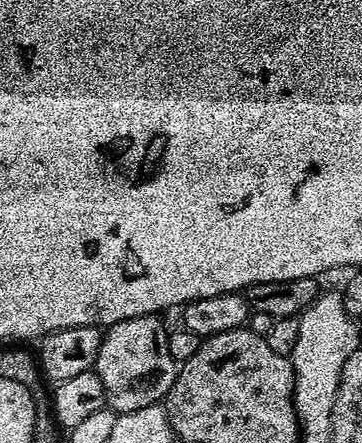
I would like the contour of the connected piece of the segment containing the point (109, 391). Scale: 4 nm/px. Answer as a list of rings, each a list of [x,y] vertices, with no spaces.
[[[146,314],[133,320],[121,320],[103,330],[94,371],[101,376],[107,397],[106,405],[116,415],[160,405],[173,388],[177,363],[173,356],[169,356],[169,330],[163,327],[163,320],[154,314]]]

